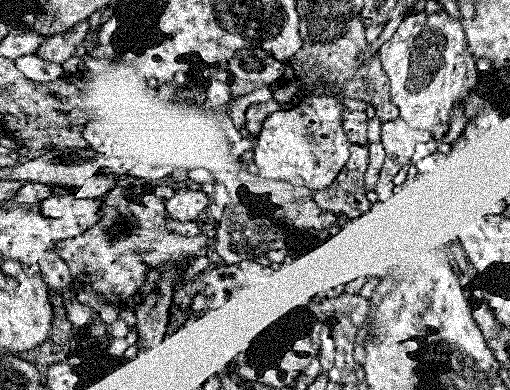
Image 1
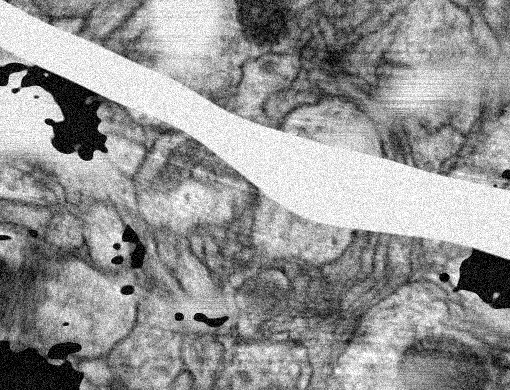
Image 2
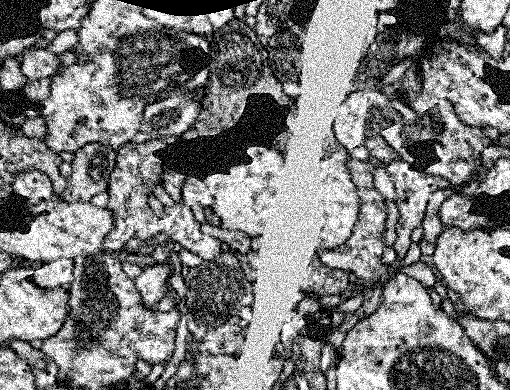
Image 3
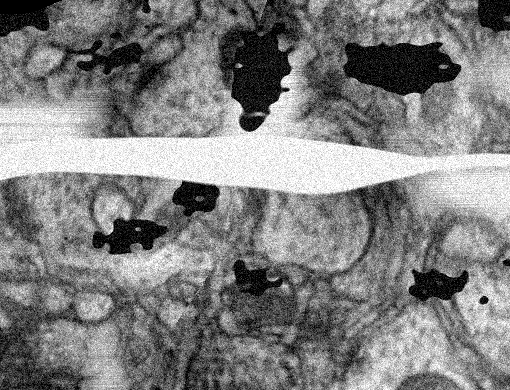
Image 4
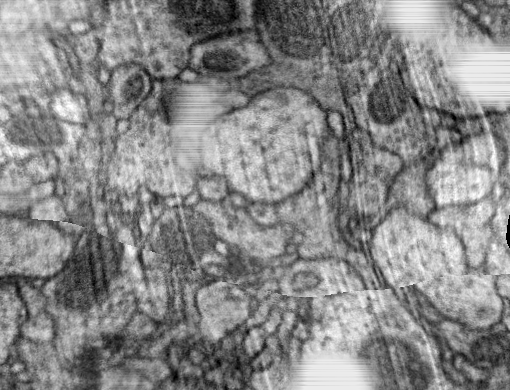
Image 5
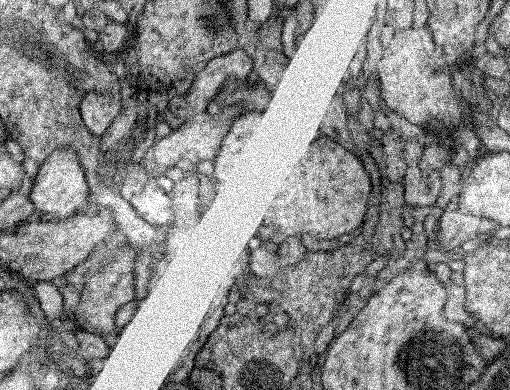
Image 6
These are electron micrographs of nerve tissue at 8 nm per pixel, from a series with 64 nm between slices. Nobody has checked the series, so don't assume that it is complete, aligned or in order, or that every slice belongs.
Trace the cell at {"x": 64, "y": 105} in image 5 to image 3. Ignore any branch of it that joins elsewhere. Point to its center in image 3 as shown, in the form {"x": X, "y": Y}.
{"x": 32, "y": 187}

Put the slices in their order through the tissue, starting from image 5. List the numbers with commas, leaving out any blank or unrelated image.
5, 3, 1, 4, 2, 6

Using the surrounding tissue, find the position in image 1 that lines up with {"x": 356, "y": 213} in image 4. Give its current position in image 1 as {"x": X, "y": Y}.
{"x": 334, "y": 146}

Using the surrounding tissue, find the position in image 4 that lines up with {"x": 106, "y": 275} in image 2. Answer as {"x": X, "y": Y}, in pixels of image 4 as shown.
{"x": 93, "y": 322}

